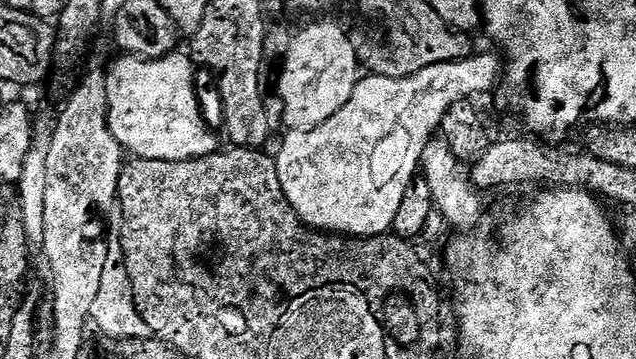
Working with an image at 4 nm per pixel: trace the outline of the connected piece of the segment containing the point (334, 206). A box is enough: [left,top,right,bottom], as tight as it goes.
[275,52,502,238]

